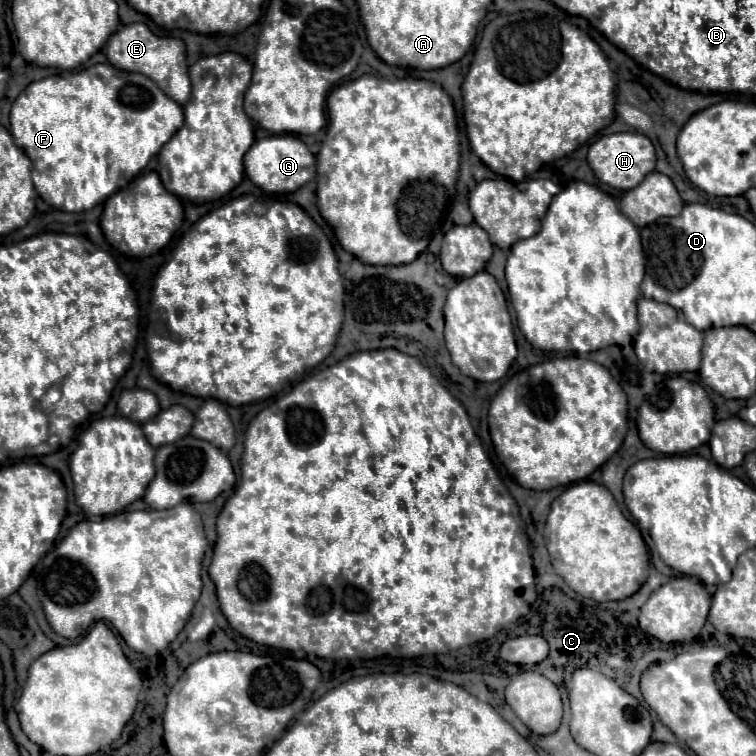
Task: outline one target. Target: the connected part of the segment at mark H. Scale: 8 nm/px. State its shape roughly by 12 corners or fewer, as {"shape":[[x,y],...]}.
{"shape":[[612,133],[590,147],[602,183],[634,189],[654,171],[652,141]]}

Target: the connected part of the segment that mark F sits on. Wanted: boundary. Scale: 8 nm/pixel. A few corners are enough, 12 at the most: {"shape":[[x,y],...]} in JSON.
{"shape":[[108,63],[30,83],[14,143],[50,207],[88,211],[182,127]]}

